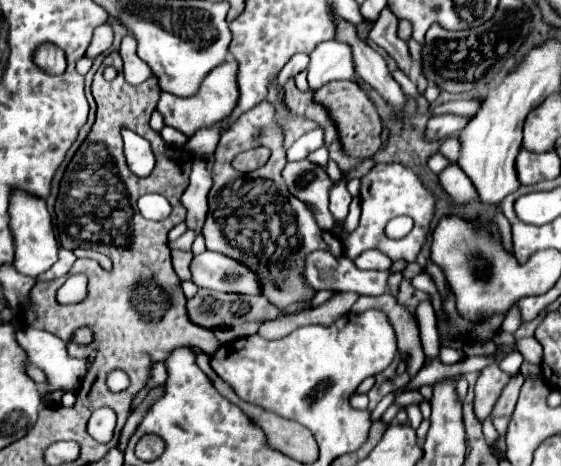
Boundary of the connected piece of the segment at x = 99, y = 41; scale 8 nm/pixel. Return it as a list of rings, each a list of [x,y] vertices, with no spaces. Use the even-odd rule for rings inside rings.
[[[109,24],[99,26],[95,30],[95,34],[93,34],[93,40],[91,40],[85,56],[87,58],[97,58],[99,54],[103,54],[111,46],[111,42],[113,42],[113,30],[111,30],[111,26]]]

